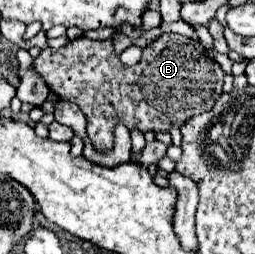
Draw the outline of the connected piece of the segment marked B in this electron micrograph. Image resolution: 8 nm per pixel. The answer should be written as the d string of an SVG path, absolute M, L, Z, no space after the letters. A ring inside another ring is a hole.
M164 33L152 45L148 45L144 49L140 63L134 67L126 67L120 63L110 39L92 41L80 37L70 41L62 49L42 49L40 57L36 57L34 69L46 79L46 85L50 87L50 91L58 95L58 99L72 99L76 105L82 107L88 119L88 137L100 151L112 149L112 129L116 127L116 123L124 123L128 129L140 129L142 133L170 131L172 125L182 127L184 121L188 121L188 117L212 109L212 101L216 101L216 97L222 93L224 79L224 71L216 61L206 57L206 53L200 47L196 47L196 43L186 43L186 37L176 33Z

